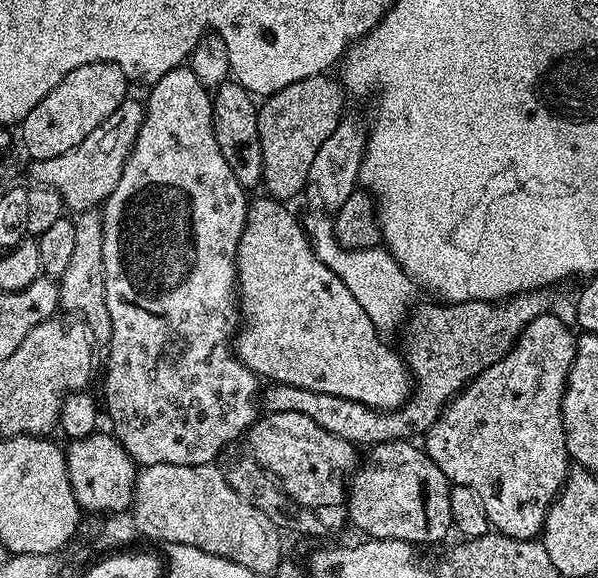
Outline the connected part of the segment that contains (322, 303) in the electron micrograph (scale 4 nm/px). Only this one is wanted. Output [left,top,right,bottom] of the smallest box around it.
[233,197,413,411]

